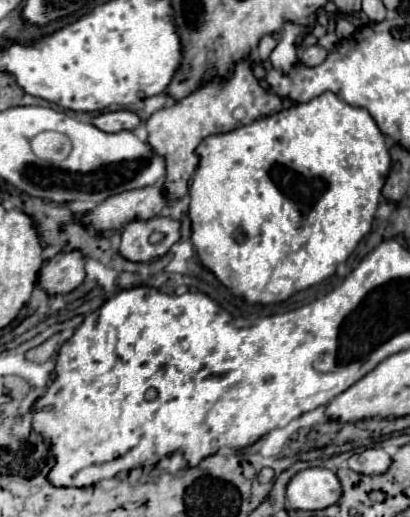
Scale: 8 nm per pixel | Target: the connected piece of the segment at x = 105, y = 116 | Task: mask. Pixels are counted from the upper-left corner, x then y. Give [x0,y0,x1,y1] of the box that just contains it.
[92,111,140,133]

